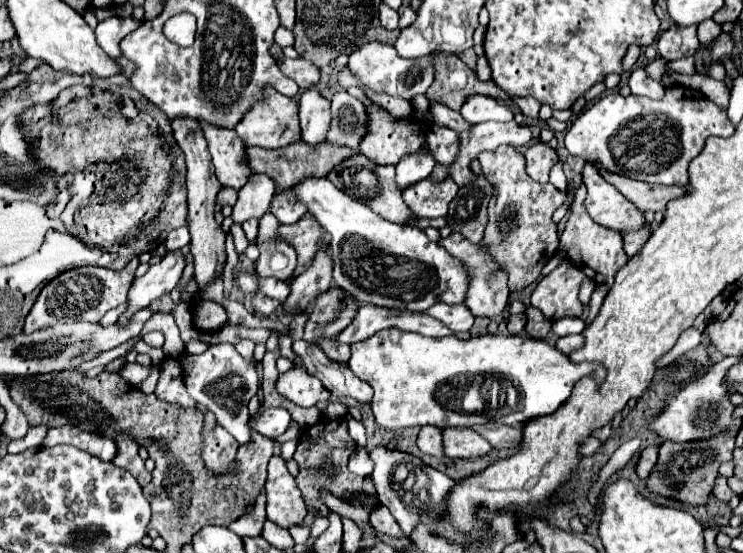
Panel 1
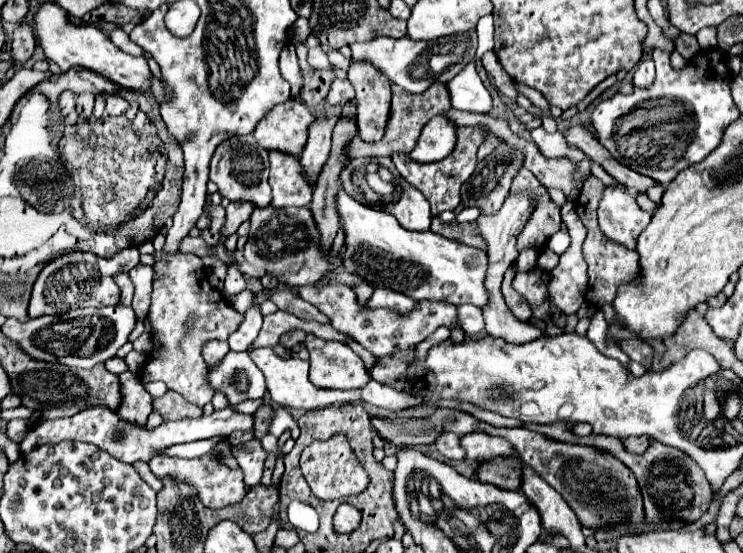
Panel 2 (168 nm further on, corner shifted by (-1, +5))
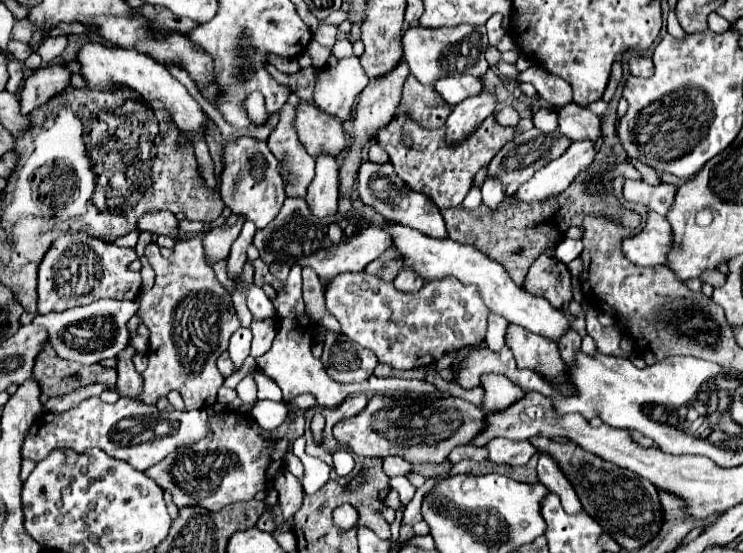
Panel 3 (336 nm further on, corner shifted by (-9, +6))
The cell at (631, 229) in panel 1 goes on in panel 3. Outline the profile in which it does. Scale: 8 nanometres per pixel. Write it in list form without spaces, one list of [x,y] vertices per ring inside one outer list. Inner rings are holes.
[[[649,212],[645,228],[635,238],[623,242],[625,256],[637,266],[667,266],[667,250],[671,250],[671,226],[657,212]]]

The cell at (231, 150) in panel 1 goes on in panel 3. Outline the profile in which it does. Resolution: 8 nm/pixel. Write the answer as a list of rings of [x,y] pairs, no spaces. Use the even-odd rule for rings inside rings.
[[[245,136],[225,146],[225,160],[227,168],[221,174],[221,200],[235,216],[251,220],[257,230],[263,230],[263,226],[275,220],[279,206],[283,206],[287,198],[283,180],[277,172],[277,158],[271,154],[267,142]]]

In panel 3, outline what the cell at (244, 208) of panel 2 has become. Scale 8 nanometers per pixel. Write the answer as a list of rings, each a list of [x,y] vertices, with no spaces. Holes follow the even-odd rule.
[[[231,214],[227,218],[225,226],[215,226],[211,232],[205,234],[203,250],[205,250],[205,256],[207,256],[207,264],[215,264],[215,262],[227,258],[231,244],[237,240],[237,236],[241,232],[243,222],[245,222],[243,218]]]

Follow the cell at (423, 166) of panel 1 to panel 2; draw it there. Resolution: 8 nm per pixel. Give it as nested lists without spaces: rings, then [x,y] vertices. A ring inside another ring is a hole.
[[[443,115],[433,117],[421,131],[409,157],[417,163],[435,163],[445,159],[455,147],[455,125]]]

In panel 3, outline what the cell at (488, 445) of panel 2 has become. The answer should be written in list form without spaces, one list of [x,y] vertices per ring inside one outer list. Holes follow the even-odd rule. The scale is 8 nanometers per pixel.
[[[493,438],[487,444],[487,450],[491,462],[509,466],[523,466],[537,452],[537,448],[529,440],[507,440],[507,438]]]

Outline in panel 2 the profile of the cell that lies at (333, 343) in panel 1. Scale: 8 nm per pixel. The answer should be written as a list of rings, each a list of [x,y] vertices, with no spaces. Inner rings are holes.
[[[279,289],[271,293],[271,301],[281,309],[287,311],[303,321],[319,321],[319,323],[331,323],[317,307],[311,307],[311,303],[303,301],[301,297],[293,295],[289,289]]]

